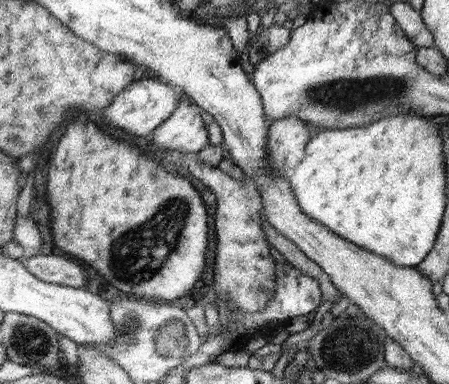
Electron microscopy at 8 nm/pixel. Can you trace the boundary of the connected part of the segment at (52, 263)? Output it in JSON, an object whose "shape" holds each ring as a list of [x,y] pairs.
{"shape":[[[35,255],[22,259],[27,272],[49,283],[83,288],[87,281],[85,267],[57,255]]]}

